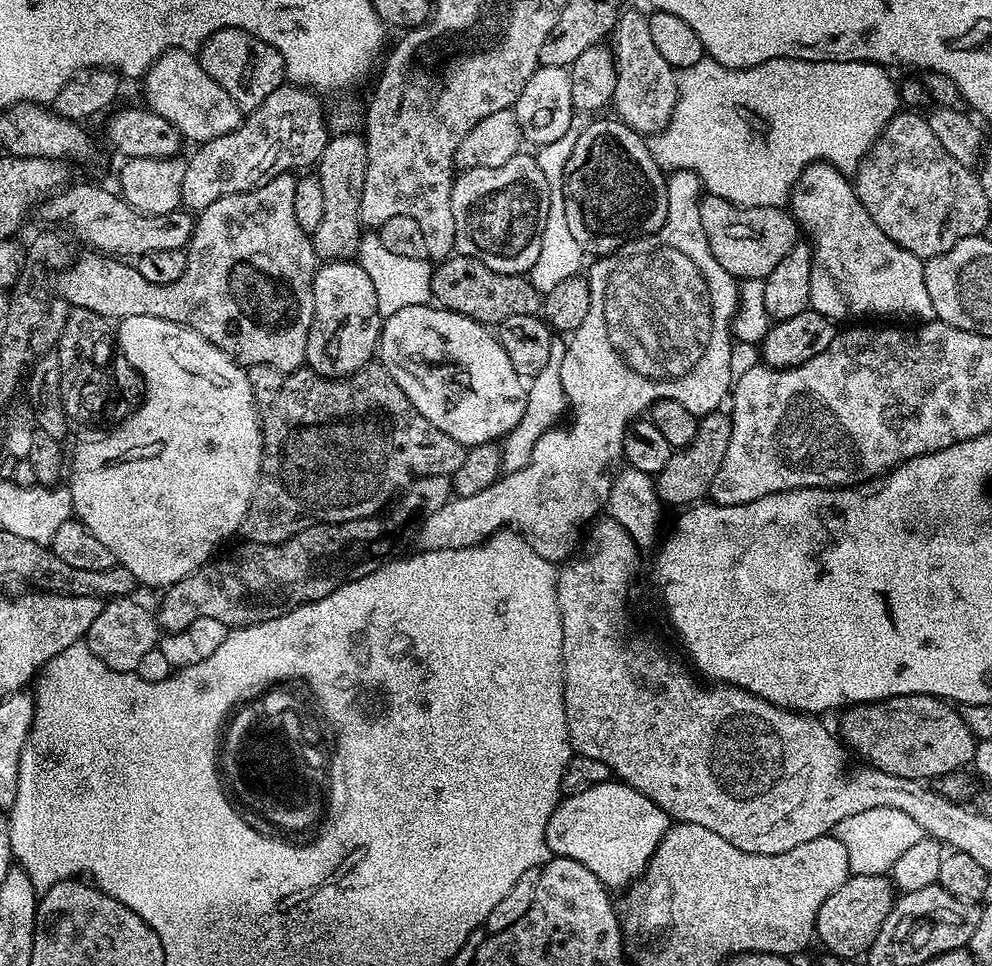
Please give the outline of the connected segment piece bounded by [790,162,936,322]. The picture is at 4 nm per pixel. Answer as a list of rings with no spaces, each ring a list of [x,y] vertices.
[[[827,162],[811,164],[806,170],[802,170],[802,174],[798,178],[798,182],[792,187],[792,195],[790,197],[790,215],[796,221],[799,231],[804,232],[810,241],[812,248],[812,269],[810,270],[810,286],[809,286],[809,302],[811,311],[822,314],[826,319],[833,322],[841,322],[840,320],[848,320],[844,322],[852,322],[855,316],[901,316],[904,322],[932,322],[936,320],[936,311],[934,310],[934,302],[930,302],[930,293],[926,290],[926,282],[924,281],[925,261],[919,256],[910,254],[910,250],[902,250],[898,246],[898,242],[894,242],[890,238],[886,238],[886,234],[882,234],[882,230],[874,223],[874,218],[870,218],[870,214],[866,214],[866,206],[862,206],[862,202],[858,198],[853,181],[849,179],[845,173]]]

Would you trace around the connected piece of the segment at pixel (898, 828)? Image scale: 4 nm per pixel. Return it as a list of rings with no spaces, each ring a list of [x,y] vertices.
[[[885,808],[862,810],[862,814],[854,814],[850,818],[846,818],[841,824],[836,825],[834,835],[846,848],[849,873],[858,876],[885,875],[891,869],[892,864],[898,862],[898,858],[902,858],[902,854],[906,854],[906,850],[910,850],[910,846],[914,846],[914,842],[918,842],[922,838],[918,822],[914,822],[914,818],[910,818],[910,814],[901,814],[899,810],[886,810]]]

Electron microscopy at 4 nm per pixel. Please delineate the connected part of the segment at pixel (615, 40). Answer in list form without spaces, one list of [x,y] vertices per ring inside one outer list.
[[[621,11],[616,27],[610,33],[610,49],[617,70],[611,103],[611,107],[616,108],[615,115],[642,136],[656,135],[669,124],[676,108],[677,73],[668,65],[666,58],[658,54],[650,38],[645,13]]]

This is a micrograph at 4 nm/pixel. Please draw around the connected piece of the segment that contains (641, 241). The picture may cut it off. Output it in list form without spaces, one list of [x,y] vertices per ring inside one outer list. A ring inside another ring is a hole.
[[[673,172],[667,177],[667,182],[668,213],[659,230],[630,240],[616,252],[593,259],[587,265],[590,311],[582,326],[571,333],[569,340],[572,341],[564,357],[558,360],[572,425],[569,428],[557,426],[544,432],[526,466],[504,474],[508,476],[501,475],[478,494],[453,495],[446,506],[423,517],[414,532],[417,549],[437,552],[475,548],[496,532],[512,529],[519,532],[534,551],[542,554],[542,558],[559,565],[577,551],[586,529],[607,505],[614,469],[624,454],[624,435],[633,420],[641,419],[656,400],[682,402],[690,414],[699,418],[717,411],[723,405],[720,403],[729,399],[734,383],[732,318],[740,303],[738,281],[722,270],[718,258],[714,258],[710,250],[710,242],[706,242],[700,217],[700,179],[692,172]]]

